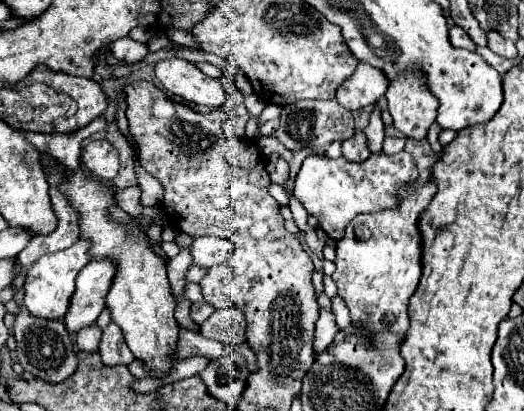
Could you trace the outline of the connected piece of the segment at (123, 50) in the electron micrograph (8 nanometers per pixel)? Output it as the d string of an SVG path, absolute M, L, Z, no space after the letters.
M126 36L112 44L112 54L122 62L140 62L148 54L148 48L146 48L146 44L140 44Z

